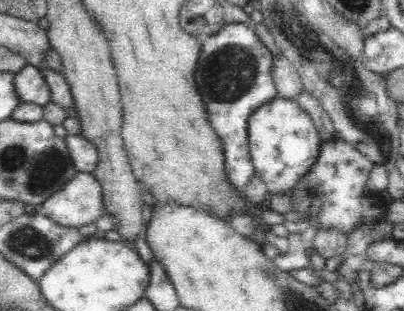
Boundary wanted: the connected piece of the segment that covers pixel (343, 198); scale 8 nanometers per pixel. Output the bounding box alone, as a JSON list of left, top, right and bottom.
[288,133,388,236]

